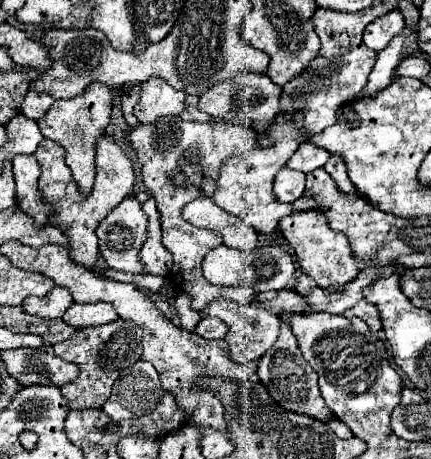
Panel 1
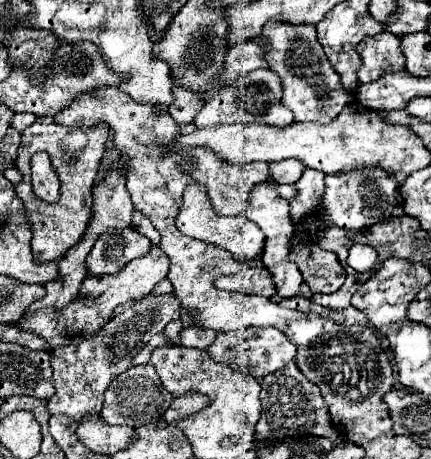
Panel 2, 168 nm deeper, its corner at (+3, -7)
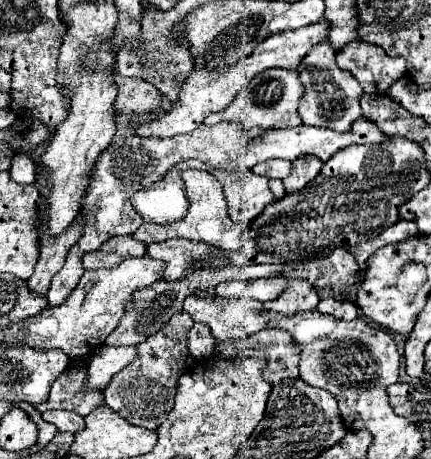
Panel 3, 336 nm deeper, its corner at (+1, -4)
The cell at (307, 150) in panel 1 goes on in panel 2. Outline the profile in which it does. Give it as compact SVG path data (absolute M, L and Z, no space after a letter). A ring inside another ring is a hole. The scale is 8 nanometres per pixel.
M296 159L276 161L276 163L270 163L268 167L270 167L270 179L274 179L276 183L288 183L288 185L294 185L304 171L304 165L296 163Z

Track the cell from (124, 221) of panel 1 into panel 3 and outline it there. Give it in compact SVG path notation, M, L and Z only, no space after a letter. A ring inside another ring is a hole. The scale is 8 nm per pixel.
M114 236L106 240L98 250L86 254L82 262L86 270L114 268L130 256L146 256L146 244L134 240L132 236Z

